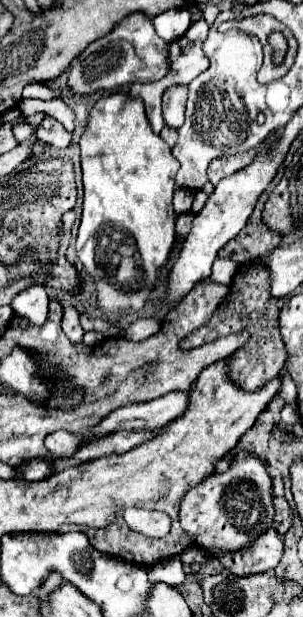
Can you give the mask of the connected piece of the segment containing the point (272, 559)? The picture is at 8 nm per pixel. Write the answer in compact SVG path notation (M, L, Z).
M268 528L258 540L234 552L212 552L216 560L222 562L226 570L234 576L252 576L276 568L282 558L282 540L274 528Z

